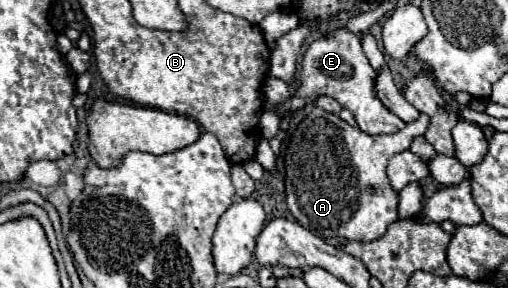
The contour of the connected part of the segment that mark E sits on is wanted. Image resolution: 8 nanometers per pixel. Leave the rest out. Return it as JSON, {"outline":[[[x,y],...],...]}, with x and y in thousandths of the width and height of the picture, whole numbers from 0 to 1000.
{"outline":[[[663,101],[652,128],[612,149],[612,163],[604,170],[604,184],[596,198],[593,302],[585,309],[585,330],[569,358],[557,358],[549,378],[573,392],[581,378],[600,372],[608,351],[616,351],[632,330],[648,330],[648,337],[663,344],[671,372],[679,372],[695,392],[695,406],[715,462],[722,462],[722,469],[781,462],[797,441],[797,427],[746,351],[742,316],[738,316],[738,267],[742,267],[742,247],[730,233],[726,205],[719,198],[707,122],[691,115],[687,101]]]}

